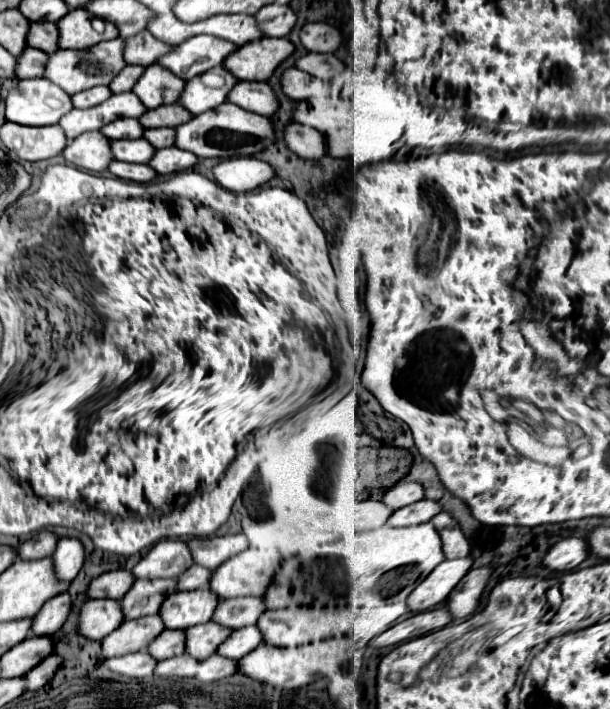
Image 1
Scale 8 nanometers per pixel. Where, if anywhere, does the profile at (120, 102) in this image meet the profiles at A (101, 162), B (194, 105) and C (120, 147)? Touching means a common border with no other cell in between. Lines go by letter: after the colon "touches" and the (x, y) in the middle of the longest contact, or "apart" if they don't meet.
A: touches (84, 132)
B: apart
C: apart

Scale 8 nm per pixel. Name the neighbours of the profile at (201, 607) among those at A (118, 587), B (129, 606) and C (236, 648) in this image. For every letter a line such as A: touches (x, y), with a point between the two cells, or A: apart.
A: apart
B: touches (164, 600)
C: apart

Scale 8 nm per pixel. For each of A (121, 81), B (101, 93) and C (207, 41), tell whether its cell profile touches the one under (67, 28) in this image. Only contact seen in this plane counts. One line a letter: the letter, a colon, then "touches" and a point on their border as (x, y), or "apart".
A: apart
B: apart
C: apart

